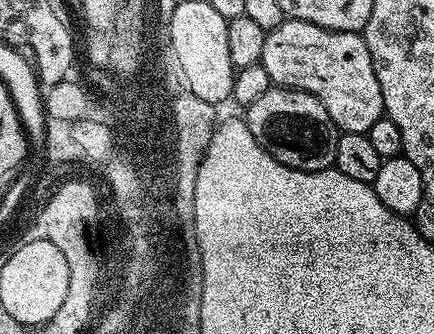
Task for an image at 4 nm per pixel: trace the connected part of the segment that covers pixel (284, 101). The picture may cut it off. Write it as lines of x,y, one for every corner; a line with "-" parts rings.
273,85
246,108
246,122
258,145
282,165
299,171
321,171
336,162
341,132
322,101
310,93

